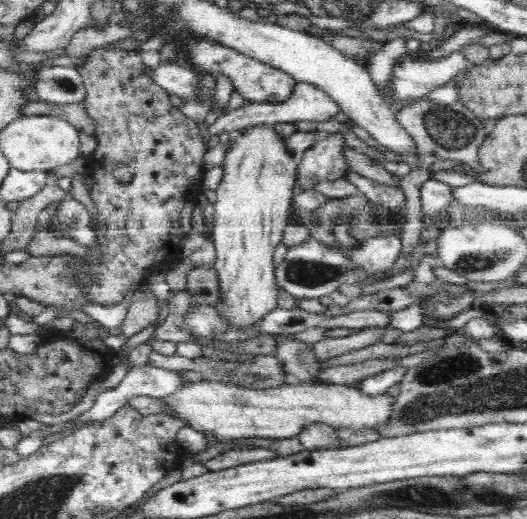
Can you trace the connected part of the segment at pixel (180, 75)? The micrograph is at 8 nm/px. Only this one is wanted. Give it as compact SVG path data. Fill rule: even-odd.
M159 63L155 69L150 69L150 77L153 82L171 92L178 95L185 101L195 102L195 95L199 89L199 74L195 73L191 66L184 66L169 63Z

